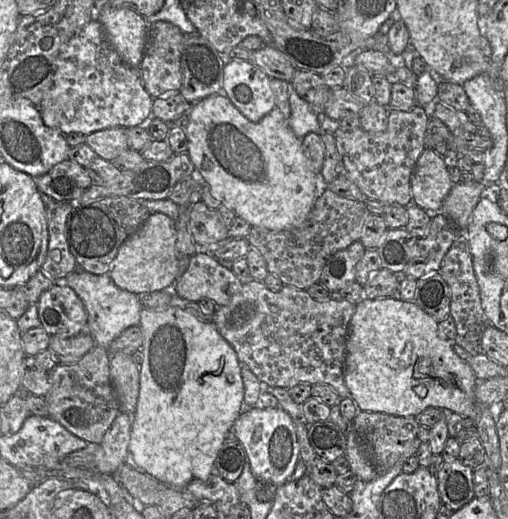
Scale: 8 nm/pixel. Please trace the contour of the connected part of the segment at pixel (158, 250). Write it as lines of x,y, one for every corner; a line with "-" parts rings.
151,213
145,223
120,246
108,272
119,288
135,294
160,291
175,282
178,272
176,222
163,213

